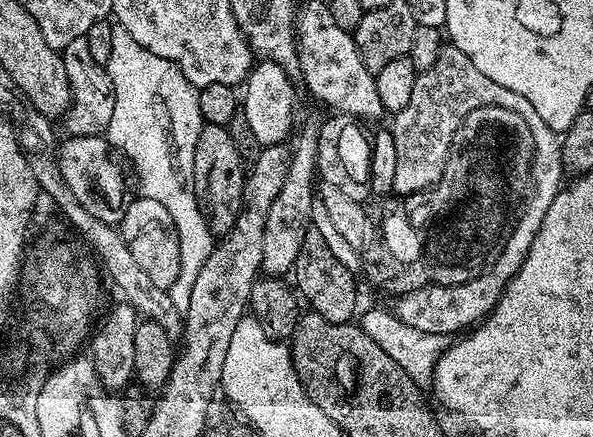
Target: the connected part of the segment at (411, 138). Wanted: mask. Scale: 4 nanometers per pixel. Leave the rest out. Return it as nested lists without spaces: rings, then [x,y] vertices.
[[[444,44],[439,50],[437,63],[431,69],[416,74],[409,102],[399,113],[394,114],[390,130],[394,139],[396,166],[393,183],[401,191],[411,191],[433,181],[443,165],[443,150],[452,143],[456,122],[468,110],[481,103],[502,103],[512,106],[529,119],[529,129],[535,132],[536,145],[539,145],[539,161],[561,161],[561,137],[545,123],[545,119],[535,116],[529,99],[519,97],[515,90],[501,87],[494,76],[477,67],[478,62],[455,45]]]

